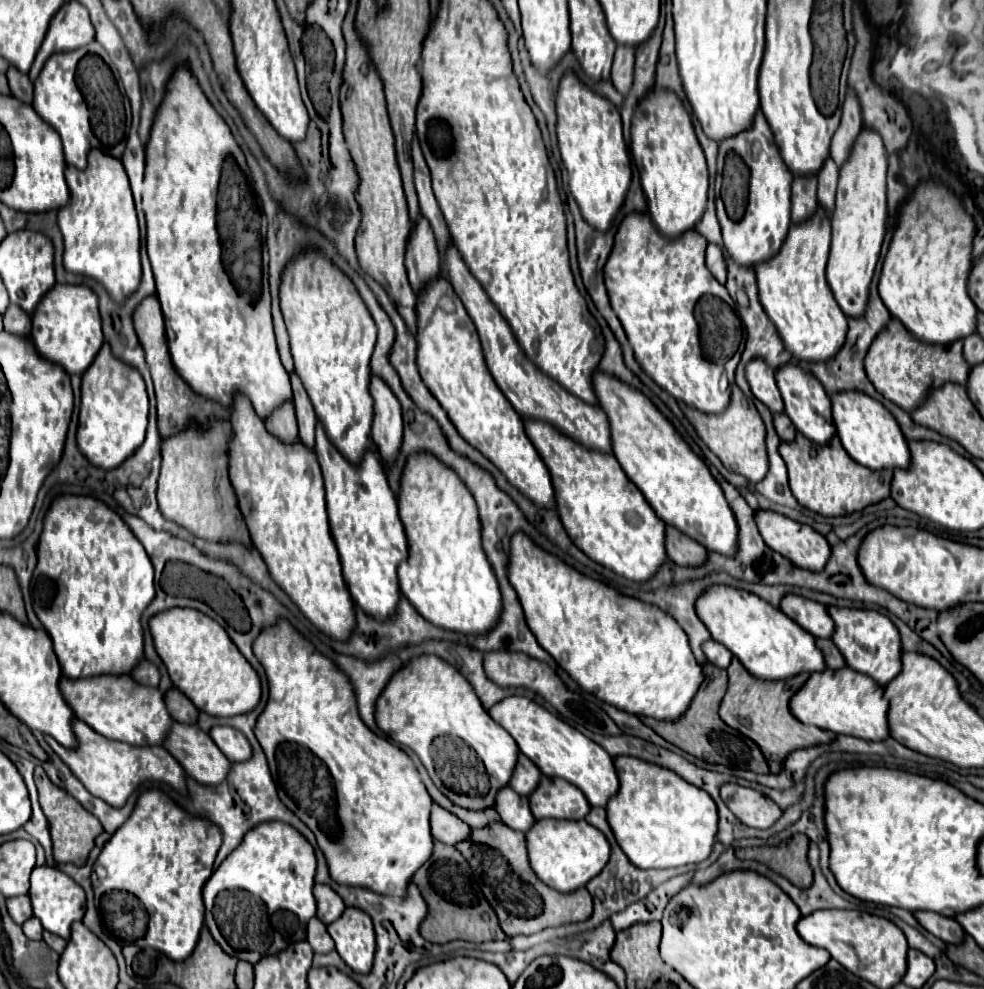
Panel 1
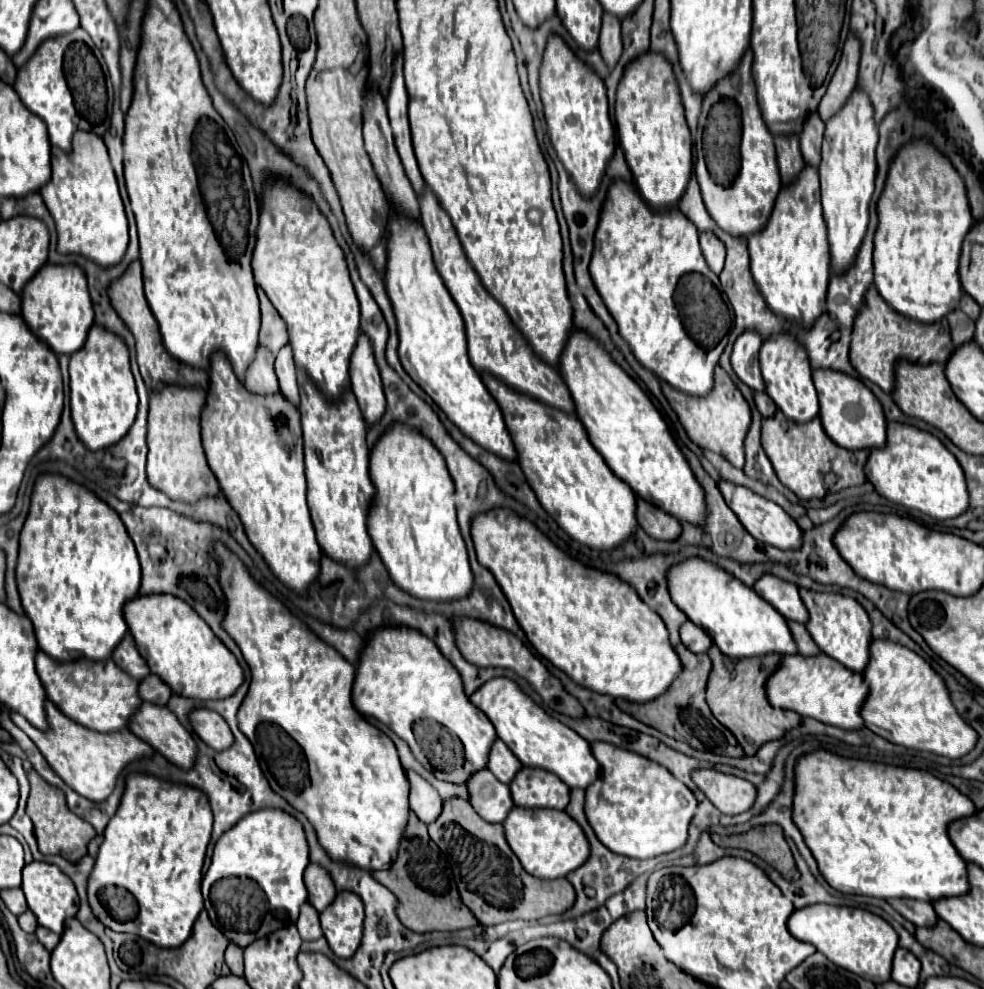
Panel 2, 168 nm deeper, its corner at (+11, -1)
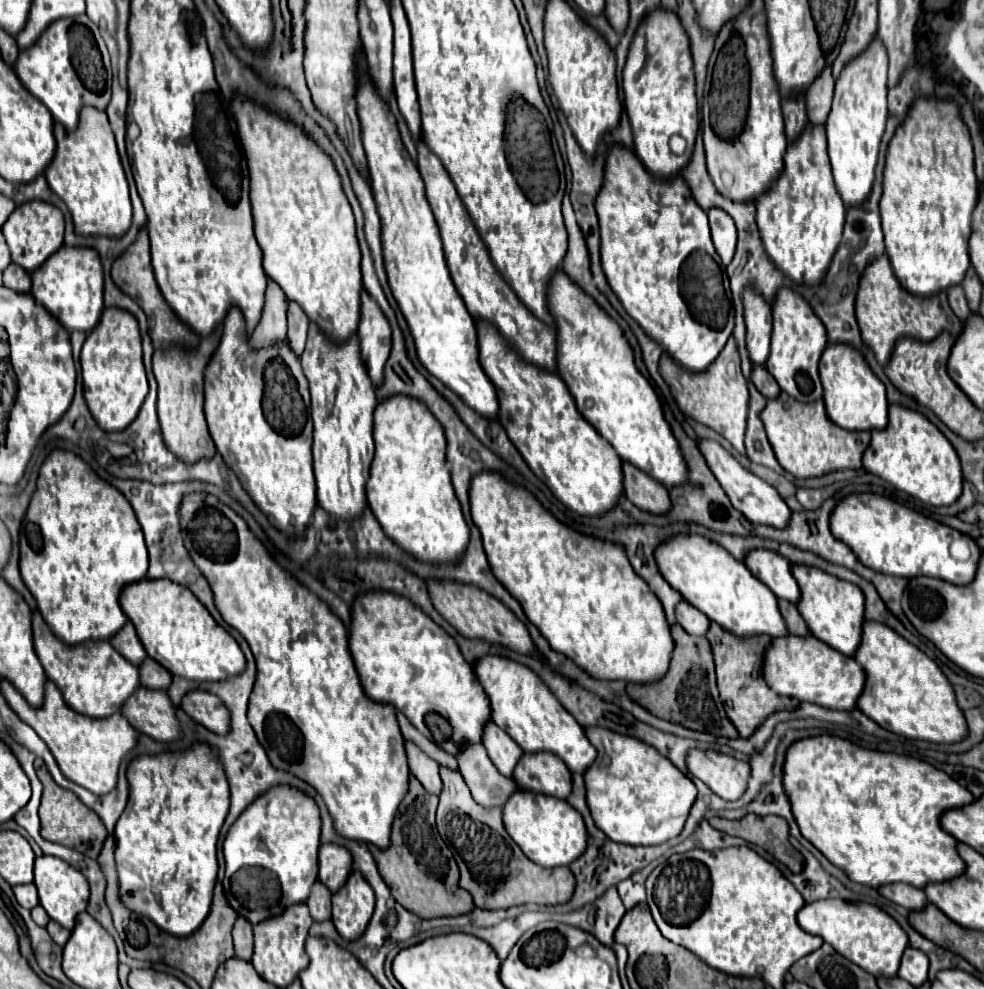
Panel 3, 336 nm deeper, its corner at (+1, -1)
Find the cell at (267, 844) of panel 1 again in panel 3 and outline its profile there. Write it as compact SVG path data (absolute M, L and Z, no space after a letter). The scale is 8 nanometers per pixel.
M277 785L267 789L265 795L259 795L253 801L253 805L249 805L249 809L245 809L241 817L237 817L223 843L223 855L227 863L223 889L233 909L245 919L249 919L253 925L257 925L263 919L283 913L283 909L289 905L303 903L309 897L313 881L317 879L319 831L321 831L319 807L315 799L309 797L307 793L289 785Z

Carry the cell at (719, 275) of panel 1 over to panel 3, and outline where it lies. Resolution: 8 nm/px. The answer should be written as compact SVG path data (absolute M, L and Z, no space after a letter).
M711 207L707 211L709 215L709 223L711 223L711 237L713 237L713 245L723 261L723 265L729 265L729 261L733 259L735 253L735 245L737 245L737 229L733 219L719 207Z

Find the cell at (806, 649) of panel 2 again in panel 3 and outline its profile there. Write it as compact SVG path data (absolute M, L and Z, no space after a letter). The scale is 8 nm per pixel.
M779 599L779 611L781 611L781 615L785 619L785 625L787 625L787 631L791 635L809 635L809 629L807 629L807 625L805 625L805 621L799 615L795 605L791 605L785 599Z

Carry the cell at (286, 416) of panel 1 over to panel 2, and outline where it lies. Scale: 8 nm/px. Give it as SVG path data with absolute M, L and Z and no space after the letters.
M259 347L259 353L257 353L257 359L253 361L251 369L247 369L247 389L249 393L253 395L277 395L279 391L279 385L277 385L277 375L273 371L273 361L275 357Z

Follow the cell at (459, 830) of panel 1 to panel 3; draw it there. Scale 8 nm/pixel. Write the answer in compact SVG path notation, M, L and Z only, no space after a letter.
M405 741L405 751L409 759L411 773L421 781L429 793L441 793L441 779L439 779L439 763L427 757L413 741Z

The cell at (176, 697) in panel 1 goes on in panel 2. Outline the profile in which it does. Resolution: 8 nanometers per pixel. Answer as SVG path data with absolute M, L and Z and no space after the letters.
M149 675L139 683L139 697L143 701L167 707L169 699L171 699L171 689L163 681L159 681L159 677Z

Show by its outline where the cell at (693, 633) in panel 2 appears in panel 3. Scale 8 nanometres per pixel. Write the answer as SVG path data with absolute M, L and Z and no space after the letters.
M681 599L677 603L675 609L675 617L677 623L689 633L689 635L705 635L709 629L709 619L705 617L705 613L701 613L699 609L695 609L689 601Z

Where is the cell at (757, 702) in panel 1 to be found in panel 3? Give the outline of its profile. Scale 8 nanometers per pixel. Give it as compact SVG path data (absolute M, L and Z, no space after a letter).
M713 621L705 637L709 639L715 655L717 687L721 693L721 701L725 705L725 713L741 737L749 737L753 729L757 729L757 723L763 723L767 715L771 715L773 711L779 711L779 709L791 711L799 705L797 699L787 699L777 695L761 675L761 659L763 659L765 647L771 643L771 637L737 637L733 633L727 633L725 629L721 629L721 625Z

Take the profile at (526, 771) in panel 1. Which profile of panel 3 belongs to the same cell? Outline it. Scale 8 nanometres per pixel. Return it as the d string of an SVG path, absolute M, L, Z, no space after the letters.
M493 721L485 723L481 741L489 753L489 759L497 767L497 771L505 777L511 777L519 757L523 755L521 747L507 733L503 733L503 729L493 725Z

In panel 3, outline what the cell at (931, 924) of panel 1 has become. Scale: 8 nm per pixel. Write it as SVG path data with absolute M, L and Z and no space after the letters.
M881 885L879 893L885 899L903 905L909 911L923 909L929 903L927 897L925 897L925 893L923 893L923 889L917 889L913 885Z

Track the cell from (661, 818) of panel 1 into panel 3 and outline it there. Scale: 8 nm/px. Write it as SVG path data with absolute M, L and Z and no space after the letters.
M587 727L585 737L597 749L597 759L583 773L587 805L595 825L611 841L627 845L659 845L677 837L697 797L693 781L667 757L661 757L655 747L639 739L601 727Z

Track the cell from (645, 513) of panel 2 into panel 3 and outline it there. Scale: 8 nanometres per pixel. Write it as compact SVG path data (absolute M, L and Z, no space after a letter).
M621 461L621 467L623 467L623 491L631 503L649 513L669 511L669 493L665 485L661 485L657 479L649 477L647 473L643 473L641 469L627 461Z

